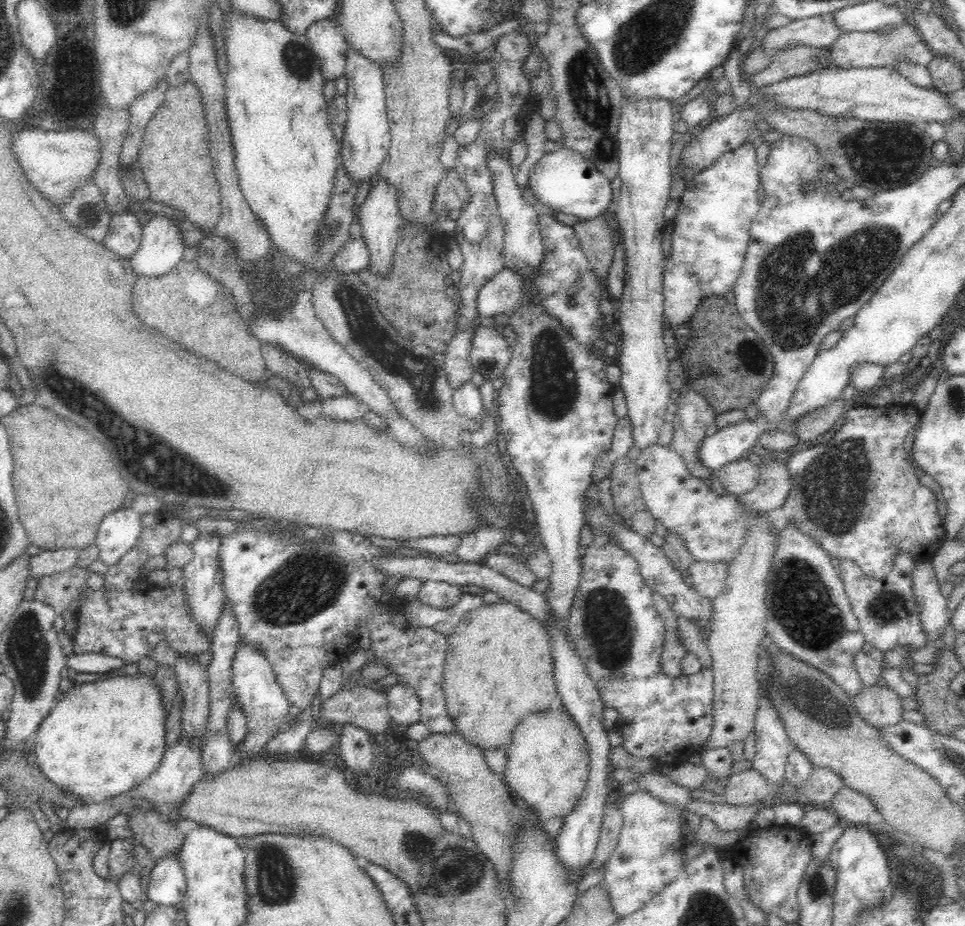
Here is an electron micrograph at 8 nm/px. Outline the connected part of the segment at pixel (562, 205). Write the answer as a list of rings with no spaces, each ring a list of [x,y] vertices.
[[[556,148],[536,163],[528,179],[528,186],[538,198],[539,208],[562,214],[572,214],[578,218],[594,218],[606,215],[612,199],[610,180],[594,166],[582,153],[566,148]]]

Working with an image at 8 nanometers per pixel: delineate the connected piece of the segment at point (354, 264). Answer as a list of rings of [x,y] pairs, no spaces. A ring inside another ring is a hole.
[[[363,237],[349,238],[335,256],[332,271],[340,271],[344,275],[356,275],[369,264],[369,250]]]

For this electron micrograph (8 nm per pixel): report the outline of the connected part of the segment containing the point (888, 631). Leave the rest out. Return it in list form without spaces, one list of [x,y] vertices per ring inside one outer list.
[[[903,553],[894,558],[892,571],[886,578],[880,580],[867,580],[861,568],[850,560],[842,560],[840,564],[835,565],[838,576],[843,580],[845,593],[851,602],[852,612],[858,619],[864,640],[882,652],[903,647],[910,653],[924,648],[928,641],[920,622],[919,608],[913,593],[914,560],[911,556],[910,553]]]

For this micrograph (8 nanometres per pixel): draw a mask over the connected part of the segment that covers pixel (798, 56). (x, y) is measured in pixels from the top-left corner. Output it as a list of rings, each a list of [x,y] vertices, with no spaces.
[[[796,44],[782,48],[771,54],[771,63],[758,74],[743,74],[752,86],[762,88],[768,83],[780,82],[794,76],[802,76],[828,68],[831,50],[829,47],[814,48],[805,44]]]

